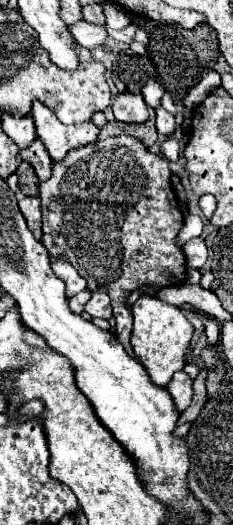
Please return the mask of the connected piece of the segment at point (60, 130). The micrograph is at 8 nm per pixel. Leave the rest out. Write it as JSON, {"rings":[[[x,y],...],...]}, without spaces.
{"rings":[[[39,100],[33,102],[31,116],[35,120],[37,136],[43,140],[51,160],[55,160],[55,162],[63,160],[63,156],[71,148],[91,144],[99,134],[99,128],[93,122],[83,122],[83,124],[75,124],[75,126],[61,124],[59,118],[55,116],[55,112],[51,112],[51,108],[47,108]]]}

